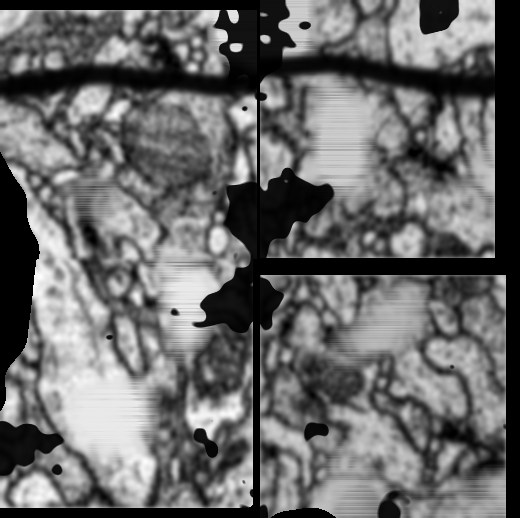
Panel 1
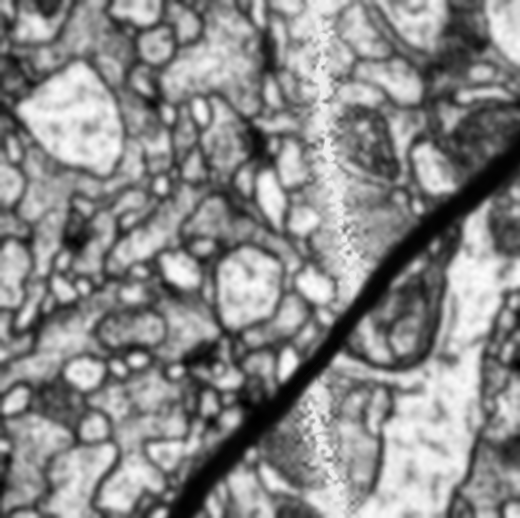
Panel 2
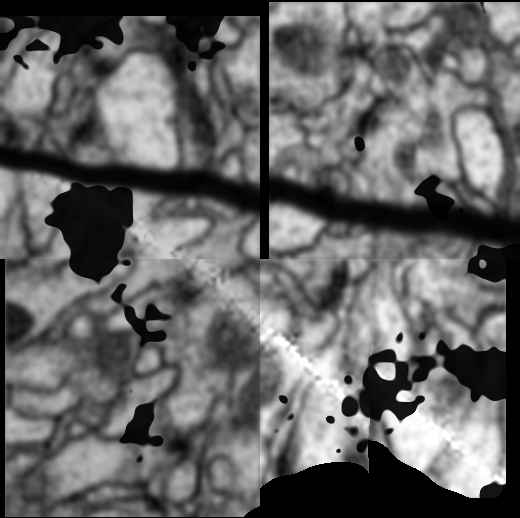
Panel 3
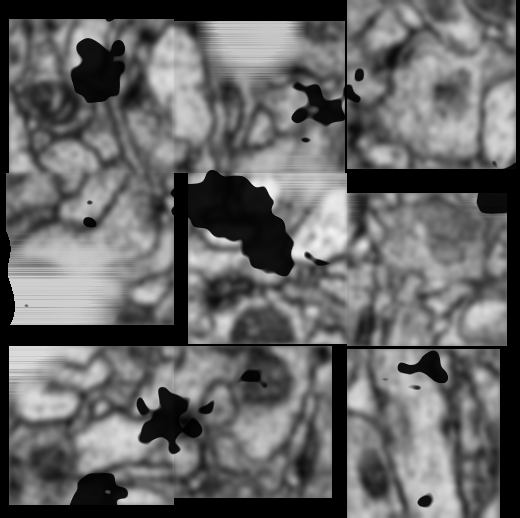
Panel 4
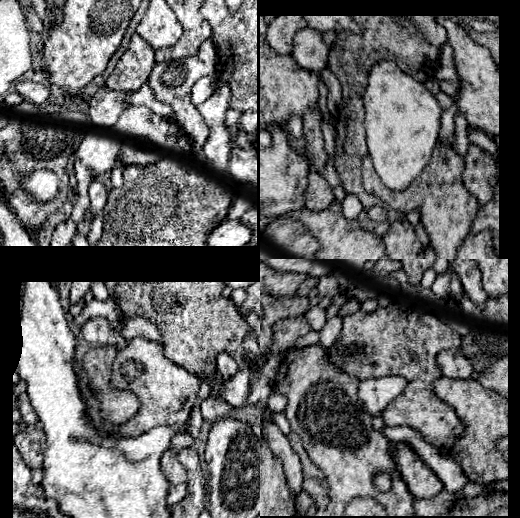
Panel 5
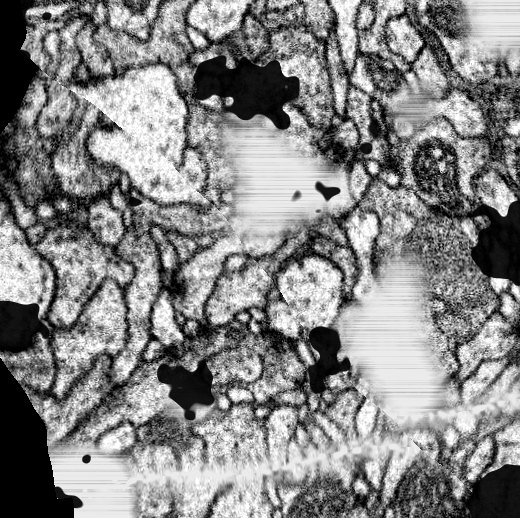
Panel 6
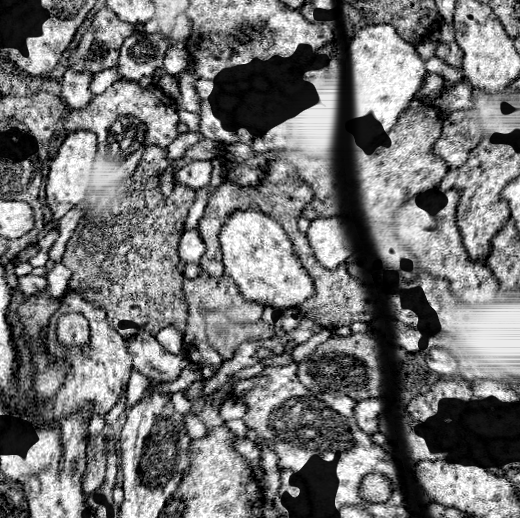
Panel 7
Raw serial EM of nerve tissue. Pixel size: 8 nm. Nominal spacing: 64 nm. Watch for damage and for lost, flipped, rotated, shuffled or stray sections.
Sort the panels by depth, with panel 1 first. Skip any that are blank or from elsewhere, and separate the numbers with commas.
1, 6, 2, 5, 7, 3, 4

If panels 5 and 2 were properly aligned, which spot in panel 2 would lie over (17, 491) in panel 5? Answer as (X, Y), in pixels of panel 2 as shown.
(513, 416)

